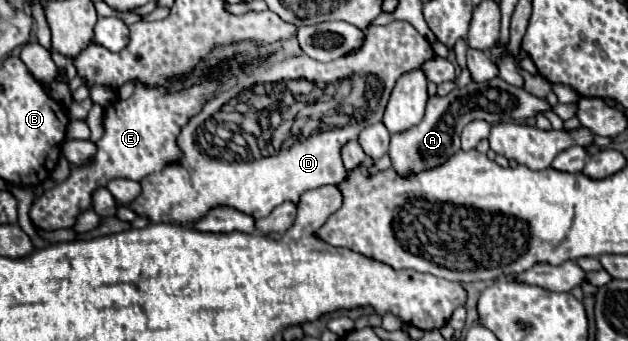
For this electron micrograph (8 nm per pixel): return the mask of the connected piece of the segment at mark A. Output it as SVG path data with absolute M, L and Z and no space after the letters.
M493 78L483 84L471 80L463 88L453 88L447 96L437 96L437 94L431 96L427 102L423 120L417 126L391 136L389 156L391 156L393 168L399 174L407 174L409 170L429 170L433 166L439 166L461 148L461 142L459 142L461 130L473 120L485 120L489 124L513 122L513 120L535 116L549 108L551 106L547 104L547 100L539 100L531 96L529 92L525 92L523 88L515 88L501 78Z

